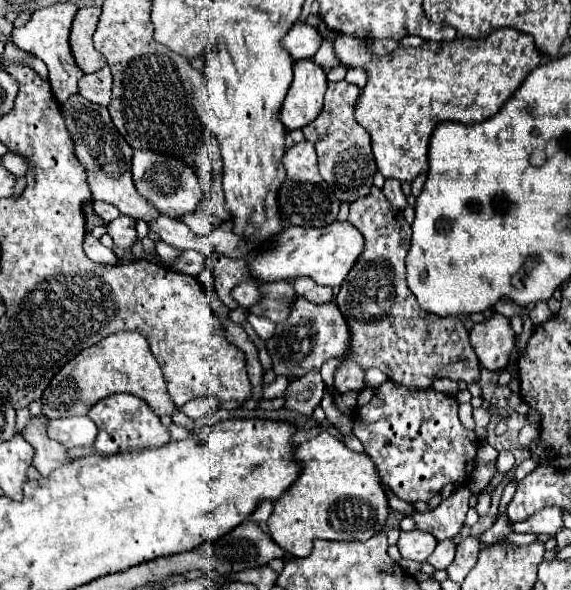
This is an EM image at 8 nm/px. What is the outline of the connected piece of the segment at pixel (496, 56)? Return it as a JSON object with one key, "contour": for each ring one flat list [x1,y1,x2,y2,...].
{"contour":[[498,28,484,38,456,38,452,42,424,42,418,48,396,48,390,56,374,60,365,39,338,34,334,40,336,58,342,64,368,70,368,84,356,104,356,122,364,126,372,138,372,152,378,170,384,178,412,182,428,170,428,140,432,130,442,120,472,124,494,116,506,100,522,86,526,76,540,66,542,52,536,48,530,34,514,32,514,28]]}

